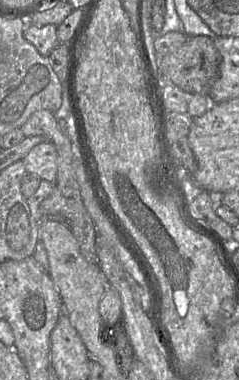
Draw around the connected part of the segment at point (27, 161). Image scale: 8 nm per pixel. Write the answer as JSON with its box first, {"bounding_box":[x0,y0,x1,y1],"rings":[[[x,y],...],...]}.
{"bounding_box":[22,142,57,183],"rings":[[[52,142],[35,145],[22,159],[26,172],[54,183],[57,177],[57,151]]]}

